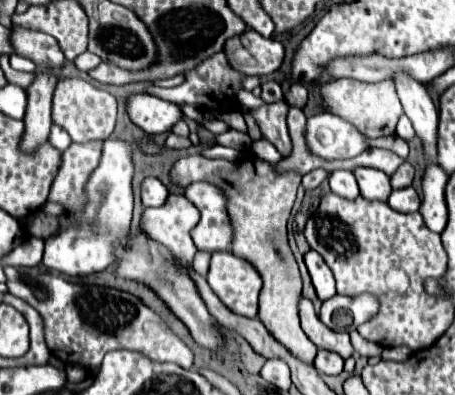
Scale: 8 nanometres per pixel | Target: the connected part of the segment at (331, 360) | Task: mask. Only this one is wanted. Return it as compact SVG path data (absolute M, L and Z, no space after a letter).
M319 350L317 358L315 358L315 368L319 372L323 372L323 374L329 374L329 376L341 374L341 370L343 370L343 358L339 354L329 352L329 350Z

